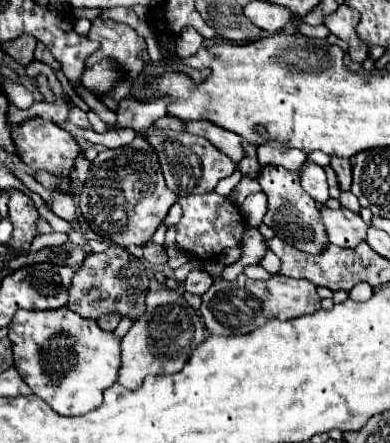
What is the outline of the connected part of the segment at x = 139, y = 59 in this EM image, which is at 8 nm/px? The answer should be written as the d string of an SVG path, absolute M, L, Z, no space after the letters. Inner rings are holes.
M95 18L91 22L89 38L97 40L101 48L89 56L87 66L93 66L93 62L105 60L105 58L113 58L131 76L133 74L137 76L143 70L145 60L149 60L147 50L145 50L145 40L127 24Z

